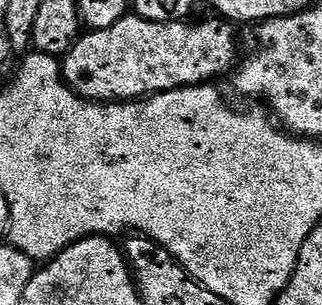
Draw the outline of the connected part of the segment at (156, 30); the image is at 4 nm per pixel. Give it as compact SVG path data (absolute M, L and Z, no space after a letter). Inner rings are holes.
M126 17L106 31L89 31L82 34L72 51L64 56L61 63L63 82L86 101L113 105L118 101L140 101L151 95L162 95L176 87L195 87L217 81L213 79L229 70L232 72L238 63L234 24L216 22L197 23L192 27L189 21L151 23Z

